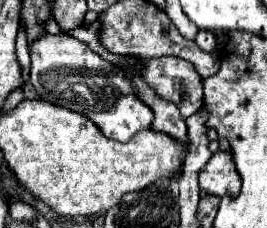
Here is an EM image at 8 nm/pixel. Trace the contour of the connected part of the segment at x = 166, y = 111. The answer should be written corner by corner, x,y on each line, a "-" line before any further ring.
125,66
127,74
133,78
133,84
137,88
137,92
141,92
141,100
147,102
155,114
153,118
153,130
159,130
159,132
167,132
171,134
173,138
177,140
183,140
187,142
187,128
185,128
185,120
179,116
179,110
175,108
175,104
163,100
161,96
157,96
157,92
153,92
151,88
147,88
147,84
143,84
131,70
129,66

